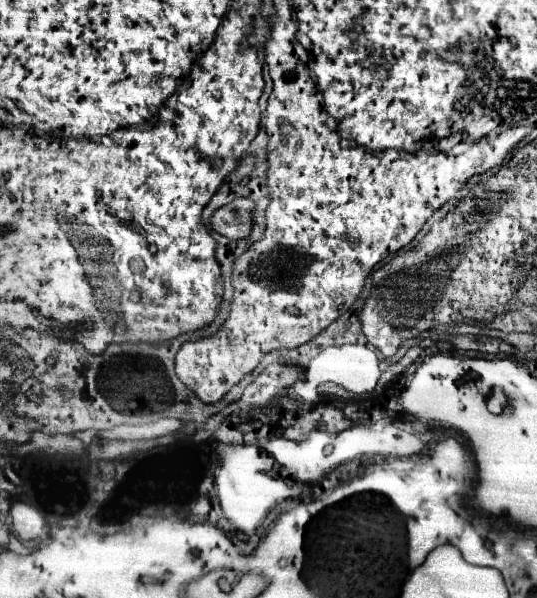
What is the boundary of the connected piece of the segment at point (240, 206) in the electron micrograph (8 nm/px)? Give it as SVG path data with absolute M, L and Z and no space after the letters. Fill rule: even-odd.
M235 199L225 207L219 207L211 215L211 227L215 233L227 239L243 239L251 233L251 211L255 203L251 199Z

